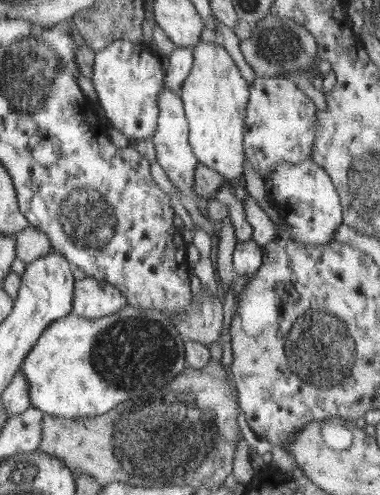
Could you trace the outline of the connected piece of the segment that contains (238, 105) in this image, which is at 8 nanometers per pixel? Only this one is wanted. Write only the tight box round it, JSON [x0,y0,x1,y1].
[181,42,251,182]

